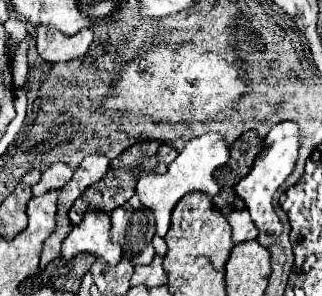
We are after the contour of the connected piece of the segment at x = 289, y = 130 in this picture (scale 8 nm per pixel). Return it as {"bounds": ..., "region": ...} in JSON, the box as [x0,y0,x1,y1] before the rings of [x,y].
{"bounds":[236,122,300,248],"region":[[[278,122],[270,134],[264,138],[264,150],[256,156],[254,166],[250,170],[250,174],[246,178],[242,178],[242,182],[236,184],[236,194],[244,200],[246,210],[252,216],[254,226],[258,228],[258,242],[264,248],[270,248],[278,236],[282,234],[282,224],[272,208],[272,196],[278,190],[278,186],[292,174],[294,164],[298,160],[298,146],[300,146],[300,136],[298,136],[298,126],[292,122]]]}

